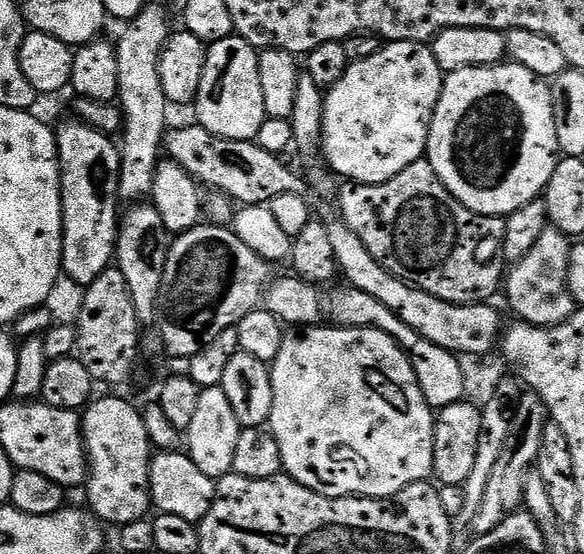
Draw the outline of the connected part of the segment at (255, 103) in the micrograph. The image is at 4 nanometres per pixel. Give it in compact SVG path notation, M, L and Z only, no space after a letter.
M231 36L209 43L204 64L204 76L196 99L197 125L224 140L252 142L267 120L263 89L260 88L259 51L242 38Z

